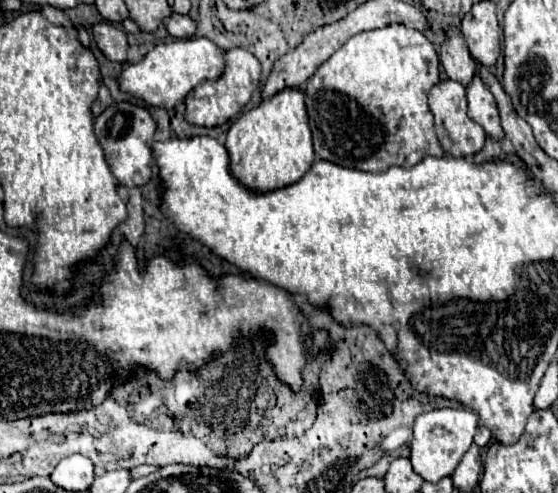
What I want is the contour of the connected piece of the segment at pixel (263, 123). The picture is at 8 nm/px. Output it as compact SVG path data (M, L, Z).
M285 87L271 99L243 113L231 125L225 147L231 157L233 175L249 189L271 191L297 183L315 161L305 93L295 87Z

